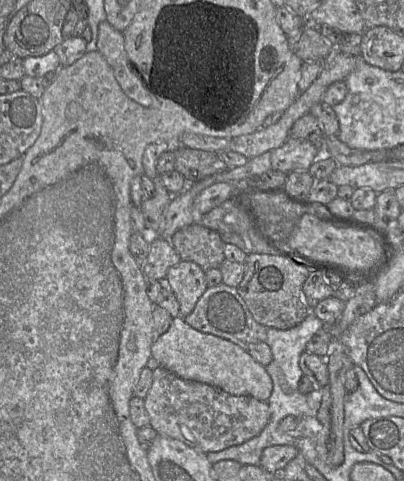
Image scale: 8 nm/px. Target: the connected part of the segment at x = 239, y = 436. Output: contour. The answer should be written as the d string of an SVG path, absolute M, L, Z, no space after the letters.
M161 366L153 370L152 385L144 398L144 406L149 415L149 426L159 435L180 440L205 454L244 443L257 436L270 419L267 401L260 401L251 396L231 395L209 384L185 380Z

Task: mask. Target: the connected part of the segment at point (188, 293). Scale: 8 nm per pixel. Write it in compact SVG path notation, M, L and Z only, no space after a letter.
M181 260L170 267L164 278L179 303L179 316L184 318L194 309L207 289L205 271L196 263Z

